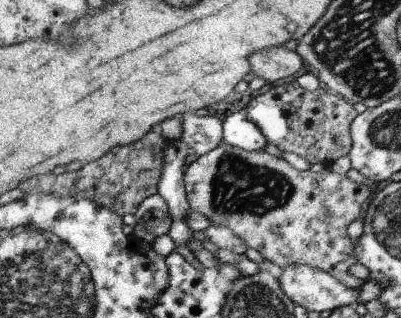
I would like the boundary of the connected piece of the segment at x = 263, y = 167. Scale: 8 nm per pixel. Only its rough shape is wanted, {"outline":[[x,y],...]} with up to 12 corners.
{"outline":[[220,143],[188,207],[277,267],[349,289],[366,185]]}

